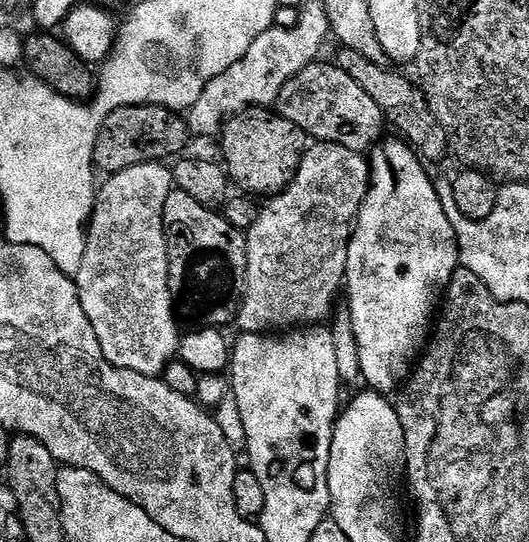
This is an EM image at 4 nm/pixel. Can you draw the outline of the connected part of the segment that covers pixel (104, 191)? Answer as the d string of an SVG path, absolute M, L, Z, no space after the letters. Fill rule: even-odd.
M154 161L110 174L106 180L98 186L95 195L95 210L87 226L85 259L81 259L81 271L73 280L79 288L81 307L85 307L85 315L89 315L93 331L97 331L97 343L101 343L105 359L113 367L157 377L176 360L181 336L181 329L175 326L177 305L169 283L167 228L163 218L165 199L169 199L175 188L175 178L166 164Z

